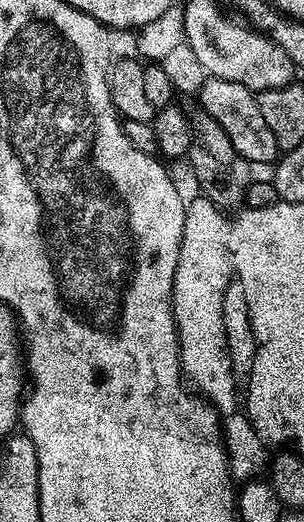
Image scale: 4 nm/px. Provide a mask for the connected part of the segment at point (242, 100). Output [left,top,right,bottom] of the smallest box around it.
[198,76,281,166]

